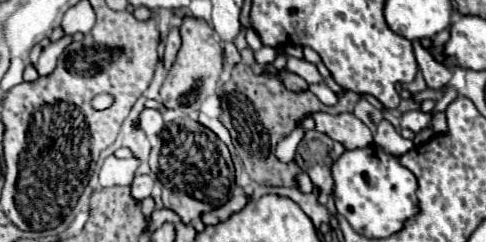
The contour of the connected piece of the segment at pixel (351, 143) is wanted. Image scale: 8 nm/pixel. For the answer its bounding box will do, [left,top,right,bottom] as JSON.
[313,112,373,150]

